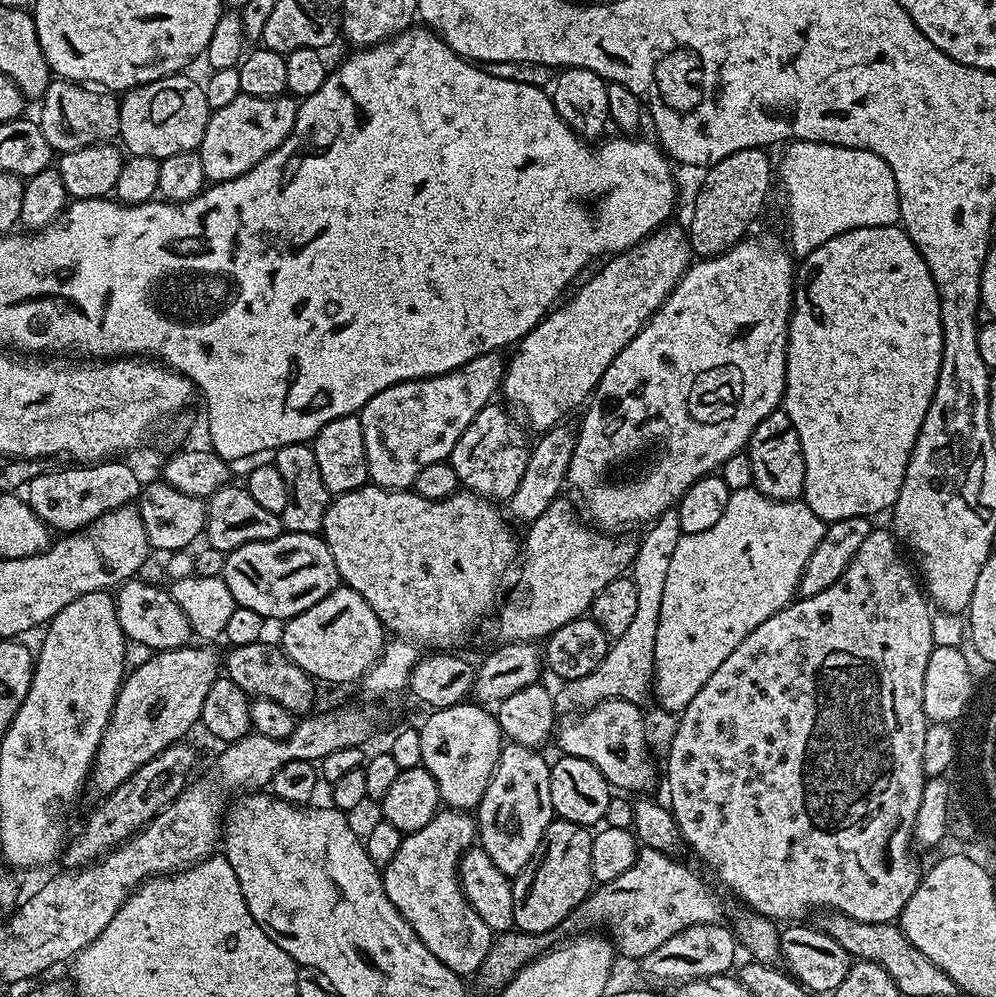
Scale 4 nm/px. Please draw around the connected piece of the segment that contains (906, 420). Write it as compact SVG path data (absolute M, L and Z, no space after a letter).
M891 224L877 228L859 228L850 230L846 234L838 234L838 238L830 238L830 242L822 242L818 250L799 261L794 272L794 287L792 289L792 317L788 323L788 353L786 354L786 378L784 379L784 399L782 410L790 418L792 429L798 434L798 442L802 446L806 478L804 479L803 501L807 503L818 518L825 522L836 521L855 516L876 518L879 512L887 513L898 498L898 490L902 490L902 478L906 478L906 466L910 462L910 454L914 450L914 442L918 438L918 430L922 430L922 422L926 418L926 410L930 410L930 398L934 398L934 386L938 382L938 370L942 366L942 322L940 321L940 296L936 293L934 278L922 258L922 254L914 246L914 242L904 233L903 227Z

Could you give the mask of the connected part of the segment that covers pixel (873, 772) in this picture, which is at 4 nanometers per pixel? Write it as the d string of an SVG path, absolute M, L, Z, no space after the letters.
M876 526L866 534L840 580L818 594L792 600L745 638L679 713L676 733L668 744L667 803L680 827L681 841L689 844L716 871L717 878L738 899L748 903L751 911L773 922L800 922L811 908L824 908L820 910L845 912L858 922L891 924L920 885L922 868L916 865L911 852L912 827L926 779L922 770L922 746L930 721L922 706L922 686L926 682L926 662L930 662L934 647L931 638L934 612L921 581L908 573L908 564L900 557L901 545L884 528Z

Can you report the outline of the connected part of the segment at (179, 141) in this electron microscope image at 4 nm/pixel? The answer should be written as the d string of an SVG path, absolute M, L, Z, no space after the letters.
M188 74L163 76L160 80L131 88L129 92L123 93L120 100L120 135L118 140L133 156L149 156L158 161L165 160L174 154L194 152L199 149L202 134L206 134L206 122L209 115L210 109L206 102L204 86L199 79L197 81L191 80Z

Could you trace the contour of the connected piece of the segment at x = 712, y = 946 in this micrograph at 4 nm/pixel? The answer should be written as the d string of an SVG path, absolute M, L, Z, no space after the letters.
M720 922L695 924L686 926L686 930L678 930L674 938L666 938L658 950L650 950L650 954L639 957L638 964L648 976L656 980L697 980L707 976L723 976L731 973L732 944L734 948L734 932L731 927L723 928Z

